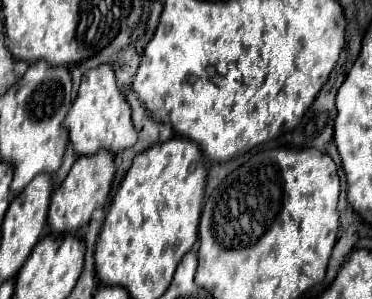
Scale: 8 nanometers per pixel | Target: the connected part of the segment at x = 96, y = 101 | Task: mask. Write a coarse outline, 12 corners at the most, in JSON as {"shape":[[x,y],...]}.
{"shape":[[109,65],[83,75],[65,117],[75,155],[137,143]]}

